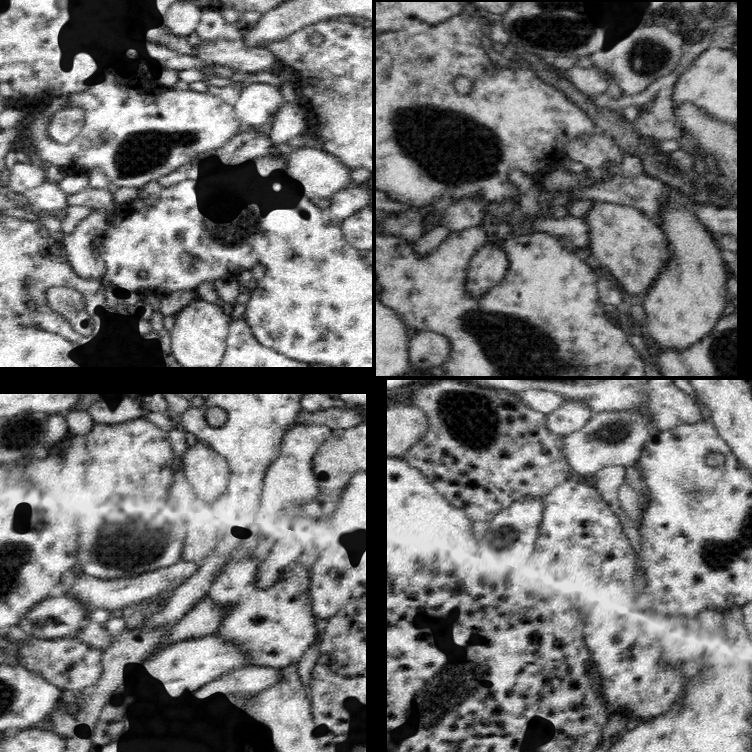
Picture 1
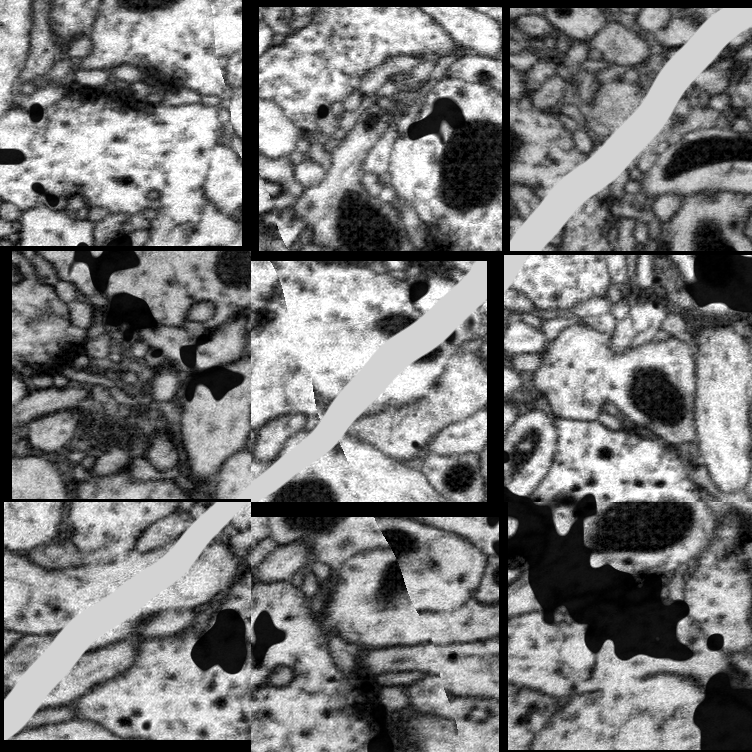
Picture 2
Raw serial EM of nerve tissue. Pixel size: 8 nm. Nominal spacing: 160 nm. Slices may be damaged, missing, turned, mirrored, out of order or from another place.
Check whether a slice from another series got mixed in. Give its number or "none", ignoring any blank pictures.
none

